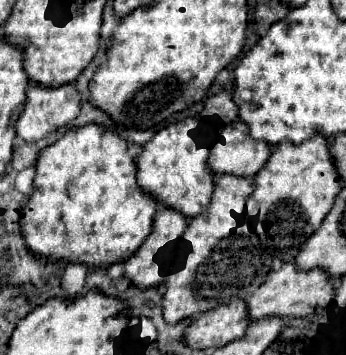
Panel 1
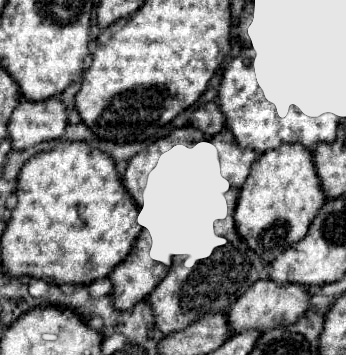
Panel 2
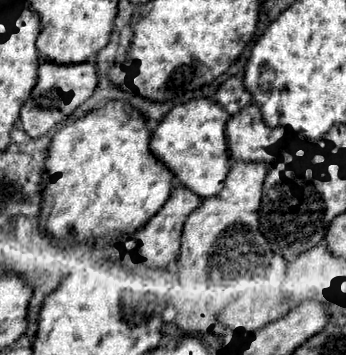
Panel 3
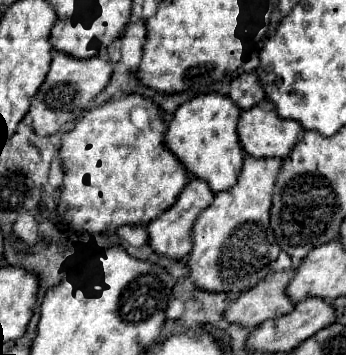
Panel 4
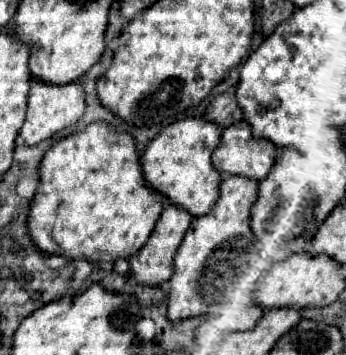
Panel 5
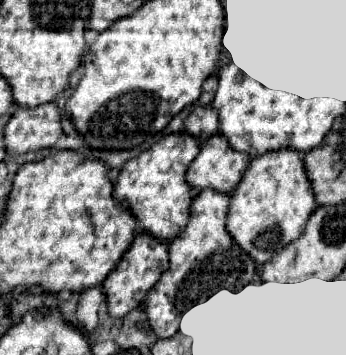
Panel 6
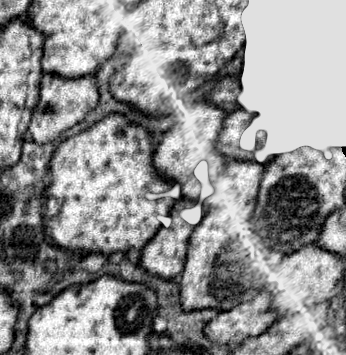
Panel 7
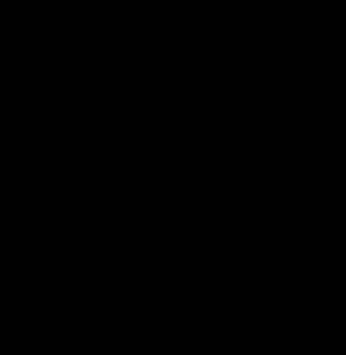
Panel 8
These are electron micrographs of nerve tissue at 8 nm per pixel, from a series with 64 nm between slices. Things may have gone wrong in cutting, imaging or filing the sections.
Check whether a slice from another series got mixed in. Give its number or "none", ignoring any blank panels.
none

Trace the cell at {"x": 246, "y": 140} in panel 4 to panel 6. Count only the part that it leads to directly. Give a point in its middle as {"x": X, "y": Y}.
{"x": 219, "y": 167}

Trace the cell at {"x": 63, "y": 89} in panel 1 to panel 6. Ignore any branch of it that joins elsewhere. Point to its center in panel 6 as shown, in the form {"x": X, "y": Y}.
{"x": 30, "y": 129}

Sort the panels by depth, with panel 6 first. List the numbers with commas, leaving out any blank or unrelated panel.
6, 2, 1, 5, 7, 3, 4

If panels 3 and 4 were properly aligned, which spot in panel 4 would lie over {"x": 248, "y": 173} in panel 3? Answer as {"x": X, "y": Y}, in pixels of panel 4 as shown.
{"x": 254, "y": 173}

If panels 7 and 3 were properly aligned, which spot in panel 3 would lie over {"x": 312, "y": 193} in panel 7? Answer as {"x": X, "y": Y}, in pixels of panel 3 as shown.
{"x": 309, "y": 199}

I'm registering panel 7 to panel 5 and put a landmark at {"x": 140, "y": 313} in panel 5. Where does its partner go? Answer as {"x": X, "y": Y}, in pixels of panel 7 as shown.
{"x": 145, "y": 313}

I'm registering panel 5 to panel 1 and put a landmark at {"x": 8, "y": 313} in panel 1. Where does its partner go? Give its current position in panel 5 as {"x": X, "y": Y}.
{"x": 6, "y": 319}

